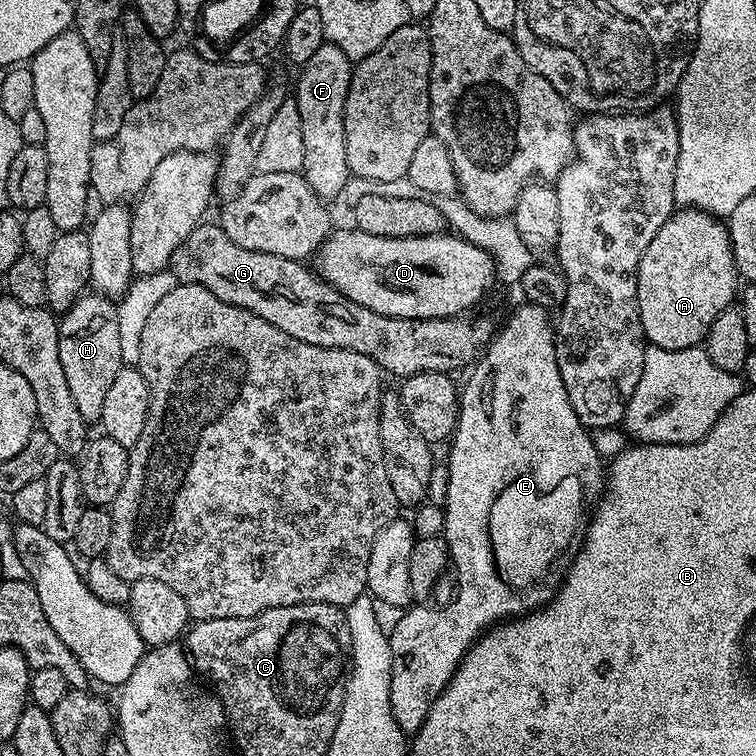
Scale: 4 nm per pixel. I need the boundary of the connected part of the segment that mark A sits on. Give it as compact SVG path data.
M699 208L673 211L658 234L654 234L650 246L646 246L642 262L638 262L638 310L645 341L651 347L662 350L686 350L703 345L710 326L714 326L714 318L718 318L722 310L733 307L738 296L736 280L738 273L727 223L721 217L702 212Z

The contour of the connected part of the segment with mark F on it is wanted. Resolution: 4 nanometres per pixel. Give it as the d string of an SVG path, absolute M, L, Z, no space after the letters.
M325 42L309 64L299 69L294 99L302 122L302 175L305 182L325 202L344 192L350 181L346 162L346 134L344 133L344 107L346 94L352 81L353 61L338 46Z

